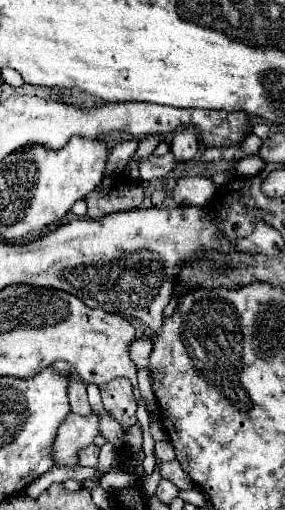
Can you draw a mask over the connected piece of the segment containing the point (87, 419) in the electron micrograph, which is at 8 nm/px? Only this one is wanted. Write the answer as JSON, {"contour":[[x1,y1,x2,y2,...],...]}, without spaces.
{"contour":[[71,412,59,426,57,438,53,442,53,462,61,468,79,466,79,452,85,446,93,444,97,434,99,434,99,418,95,414,77,416]]}

